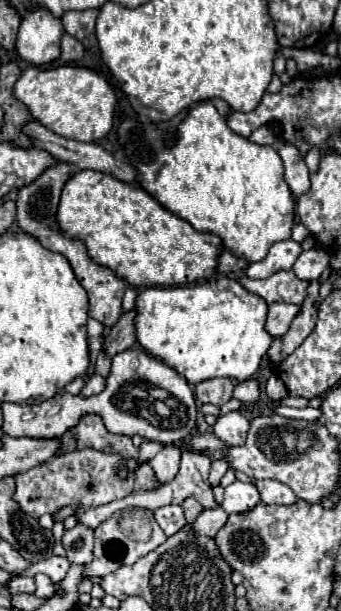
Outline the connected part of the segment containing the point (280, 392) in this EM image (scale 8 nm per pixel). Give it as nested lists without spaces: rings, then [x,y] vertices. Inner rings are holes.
[[[275,374],[267,380],[265,392],[267,392],[267,396],[269,396],[271,400],[275,400],[275,402],[281,402],[283,398],[287,398],[287,388],[285,388],[285,384],[281,382],[281,378],[275,376]]]

